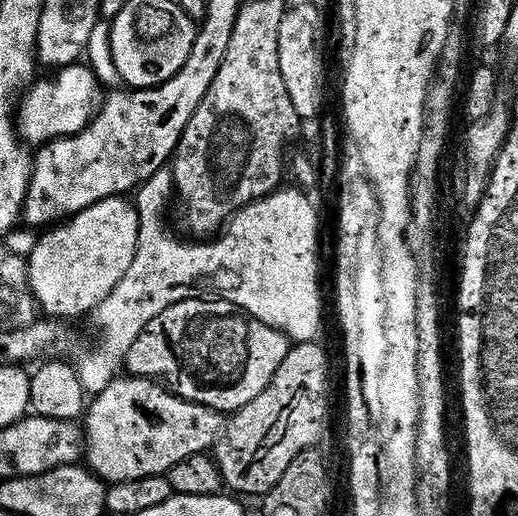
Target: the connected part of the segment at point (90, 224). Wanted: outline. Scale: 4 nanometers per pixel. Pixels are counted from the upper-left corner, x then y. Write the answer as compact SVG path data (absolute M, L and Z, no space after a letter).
M111 196L49 227L26 256L28 285L39 311L48 318L91 313L118 286L118 278L130 270L139 225L135 203L124 196Z

